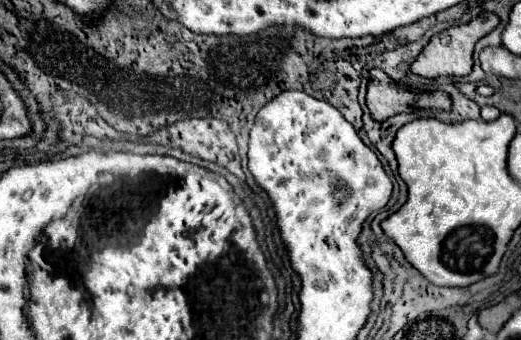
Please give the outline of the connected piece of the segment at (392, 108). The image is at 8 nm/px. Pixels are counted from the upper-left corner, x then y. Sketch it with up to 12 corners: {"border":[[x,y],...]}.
{"border":[[371,70],[367,106],[387,120],[419,108],[415,94],[385,72]]}

